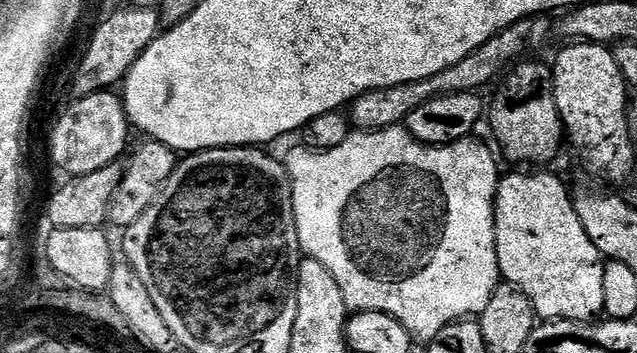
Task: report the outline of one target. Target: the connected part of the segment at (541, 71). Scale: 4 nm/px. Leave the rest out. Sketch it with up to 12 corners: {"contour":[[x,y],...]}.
{"contour":[[513,64],[486,121],[513,166],[565,144],[551,68]]}

